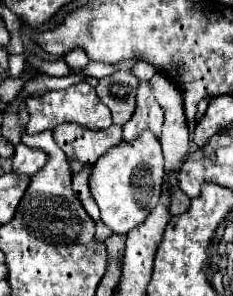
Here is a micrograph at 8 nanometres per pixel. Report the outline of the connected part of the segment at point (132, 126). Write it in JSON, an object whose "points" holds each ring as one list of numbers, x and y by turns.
{"points":[[140,80,136,102,138,104,136,104,134,116,122,128,122,140,124,142,134,142,146,130,150,130,156,138,160,138,160,128,162,128,162,122,164,122,164,114,162,114,162,108,156,104,154,96,152,96,150,82]]}

